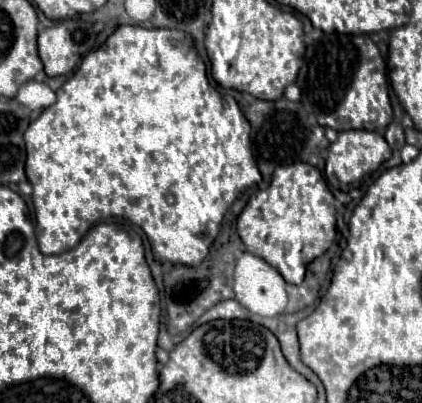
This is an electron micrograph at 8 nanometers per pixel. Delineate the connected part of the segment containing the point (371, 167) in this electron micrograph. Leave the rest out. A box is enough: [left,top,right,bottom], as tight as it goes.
[326,130,392,190]

